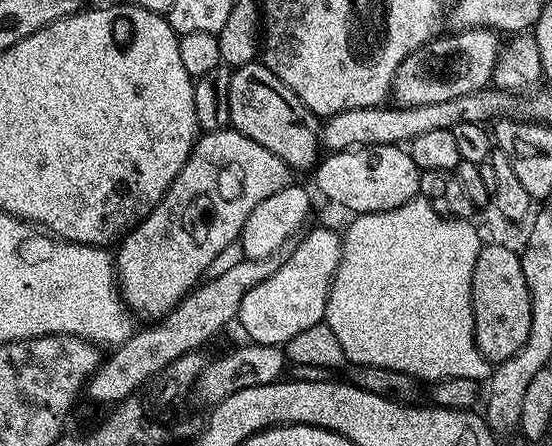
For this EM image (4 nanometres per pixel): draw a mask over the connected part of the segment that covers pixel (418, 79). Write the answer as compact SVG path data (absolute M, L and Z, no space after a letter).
M487 27L450 34L419 47L399 66L390 94L398 106L437 105L437 101L453 101L453 97L484 90L491 83L493 65L501 46L500 36Z

